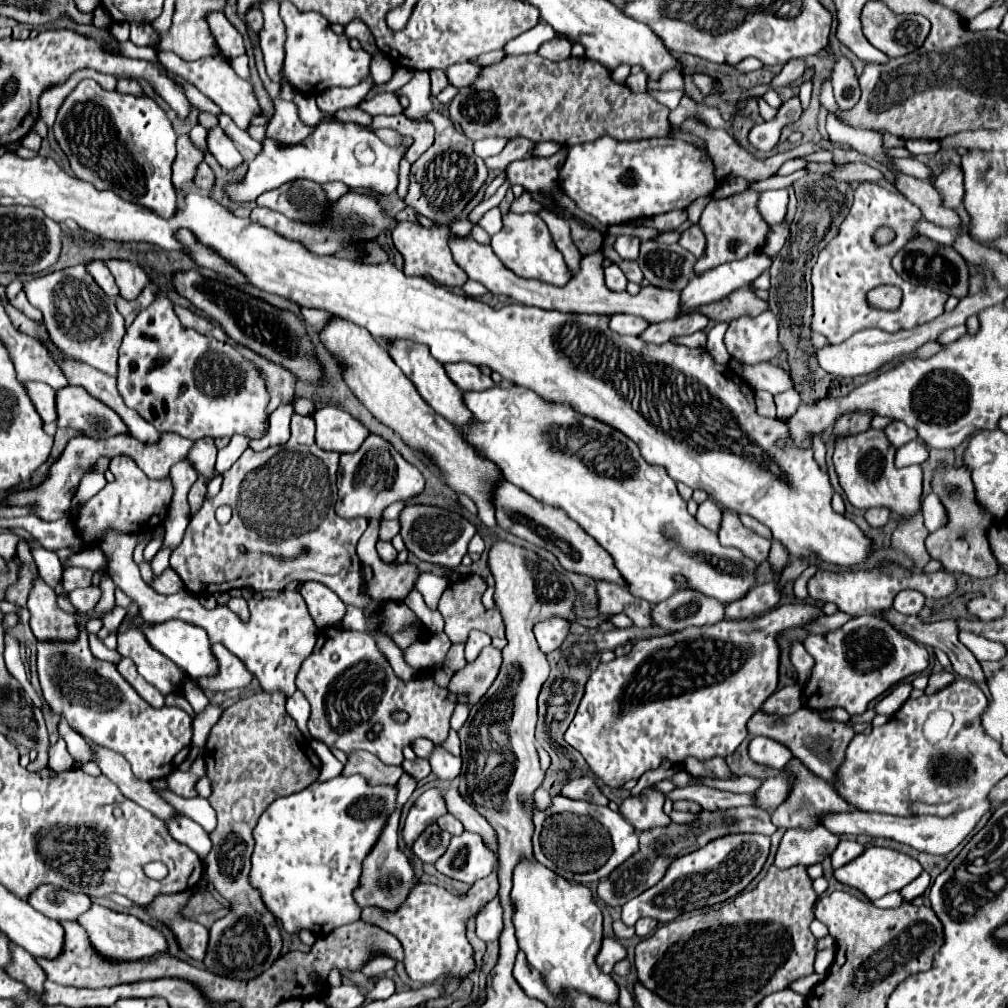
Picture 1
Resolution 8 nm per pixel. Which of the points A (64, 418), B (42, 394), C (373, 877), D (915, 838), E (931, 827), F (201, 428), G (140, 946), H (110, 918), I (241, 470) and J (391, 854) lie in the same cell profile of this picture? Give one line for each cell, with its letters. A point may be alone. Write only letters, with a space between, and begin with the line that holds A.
A
B
C J
D E
F
G H
I

